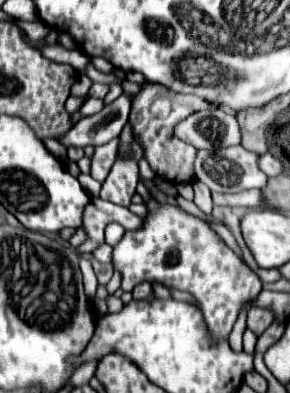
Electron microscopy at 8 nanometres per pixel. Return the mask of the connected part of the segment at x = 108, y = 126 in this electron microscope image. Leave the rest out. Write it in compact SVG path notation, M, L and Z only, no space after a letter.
M121 93L113 103L105 105L99 113L81 117L73 129L61 139L63 145L75 145L75 147L85 147L85 145L103 145L109 143L113 137L121 133L121 129L127 123L131 107L131 95Z

